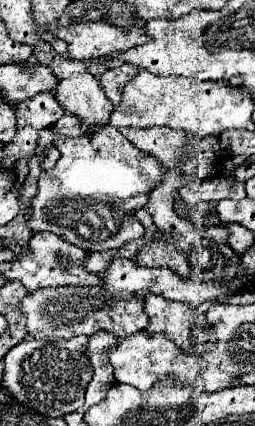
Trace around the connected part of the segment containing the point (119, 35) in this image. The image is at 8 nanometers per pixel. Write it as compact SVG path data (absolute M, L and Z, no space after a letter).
M106 21L72 23L70 27L54 29L54 35L68 43L68 55L78 61L104 57L114 51L128 51L150 39L144 27L122 29L108 25Z

